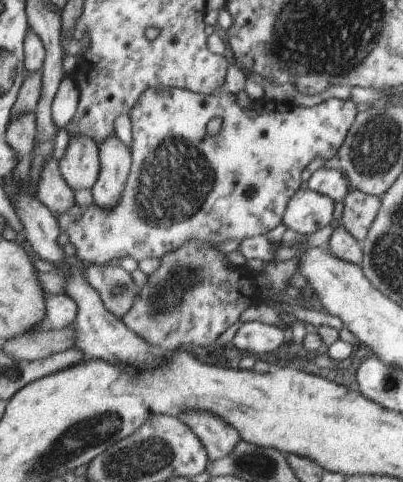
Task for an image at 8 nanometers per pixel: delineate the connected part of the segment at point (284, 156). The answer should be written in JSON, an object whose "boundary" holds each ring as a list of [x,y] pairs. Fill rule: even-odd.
{"boundary":[[[157,87],[145,89],[143,94],[135,106],[129,110],[130,118],[130,167],[127,173],[123,188],[121,189],[118,201],[112,209],[104,209],[98,207],[95,203],[87,206],[73,203],[64,213],[56,216],[58,232],[67,234],[68,242],[75,248],[74,254],[77,258],[87,265],[108,265],[110,260],[119,258],[127,258],[130,256],[139,262],[145,258],[160,258],[164,253],[176,249],[179,245],[183,245],[189,239],[202,243],[216,243],[224,240],[244,239],[245,234],[253,234],[254,236],[263,235],[267,231],[275,228],[282,222],[284,210],[291,198],[292,194],[298,189],[300,178],[299,174],[313,158],[331,158],[343,142],[347,131],[353,119],[357,114],[355,105],[349,99],[340,100],[333,97],[327,97],[323,102],[312,107],[303,107],[290,104],[289,102],[281,102],[279,100],[252,100],[246,106],[239,106],[235,95],[229,91],[217,91],[216,93],[199,94],[193,91],[185,91],[177,87],[161,87],[157,92]],[[211,118],[219,118],[221,120],[220,128],[217,134],[212,137],[205,133],[205,124]]]}

